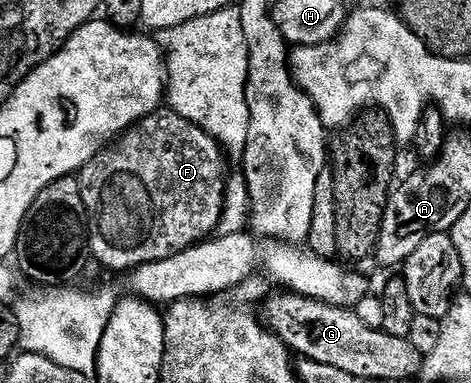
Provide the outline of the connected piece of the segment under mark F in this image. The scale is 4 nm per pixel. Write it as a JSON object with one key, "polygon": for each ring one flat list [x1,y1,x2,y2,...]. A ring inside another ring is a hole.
{"polygon":[[147,115,139,123,132,124,78,172,82,201,88,214,91,258,112,271,128,273,134,267,174,257,174,253,182,253,195,243,203,243,215,232,223,215,225,184,230,174,229,168,224,168,224,148,198,125,180,119,179,131,172,127,173,116,163,115]]}

